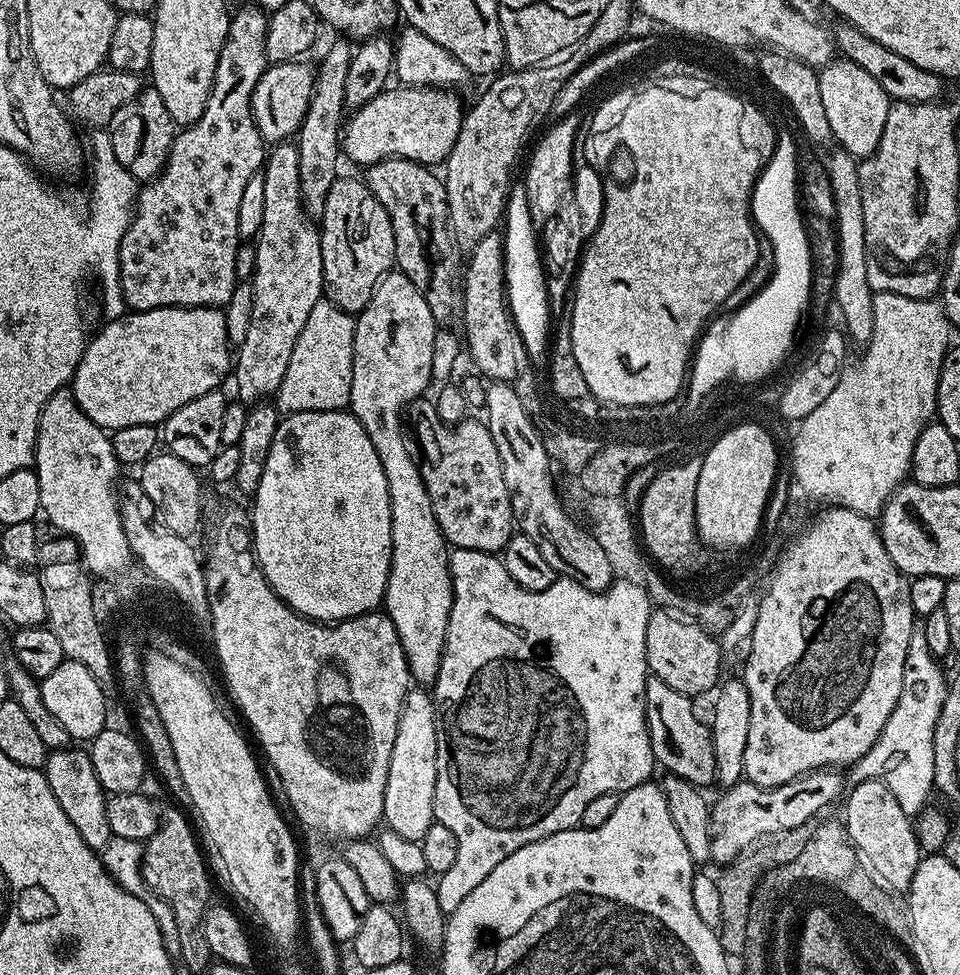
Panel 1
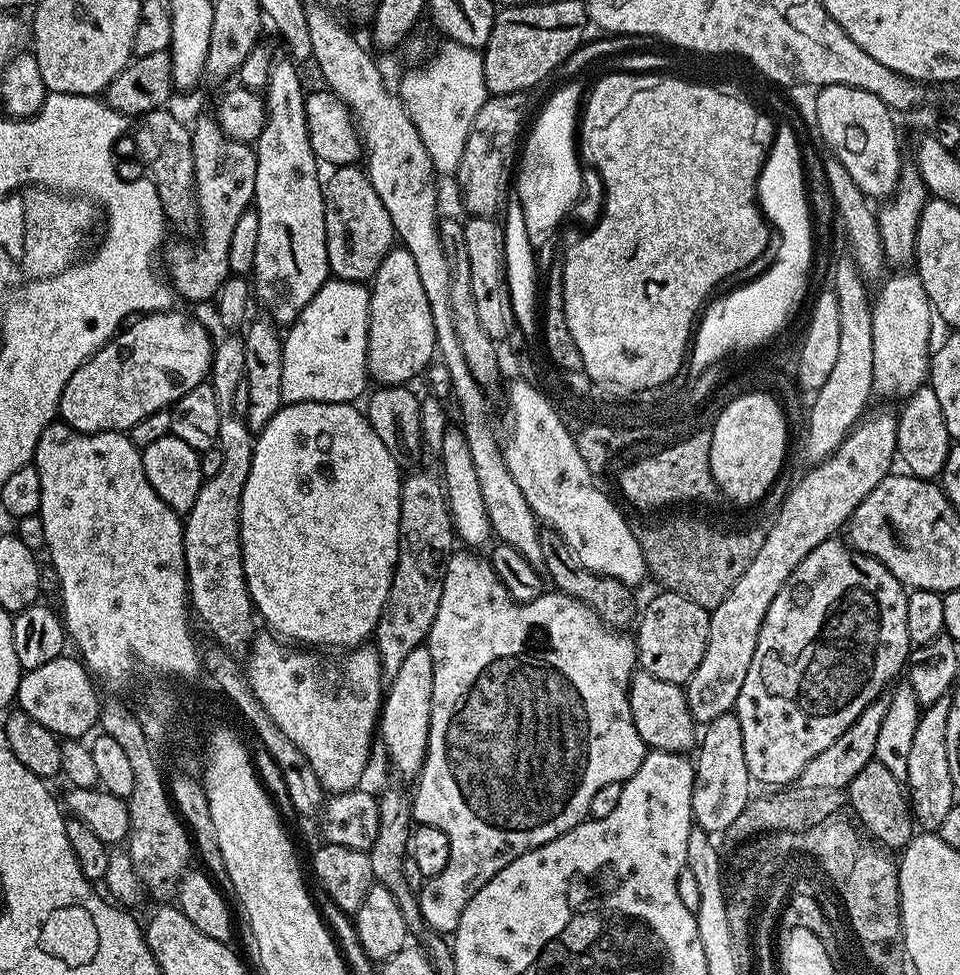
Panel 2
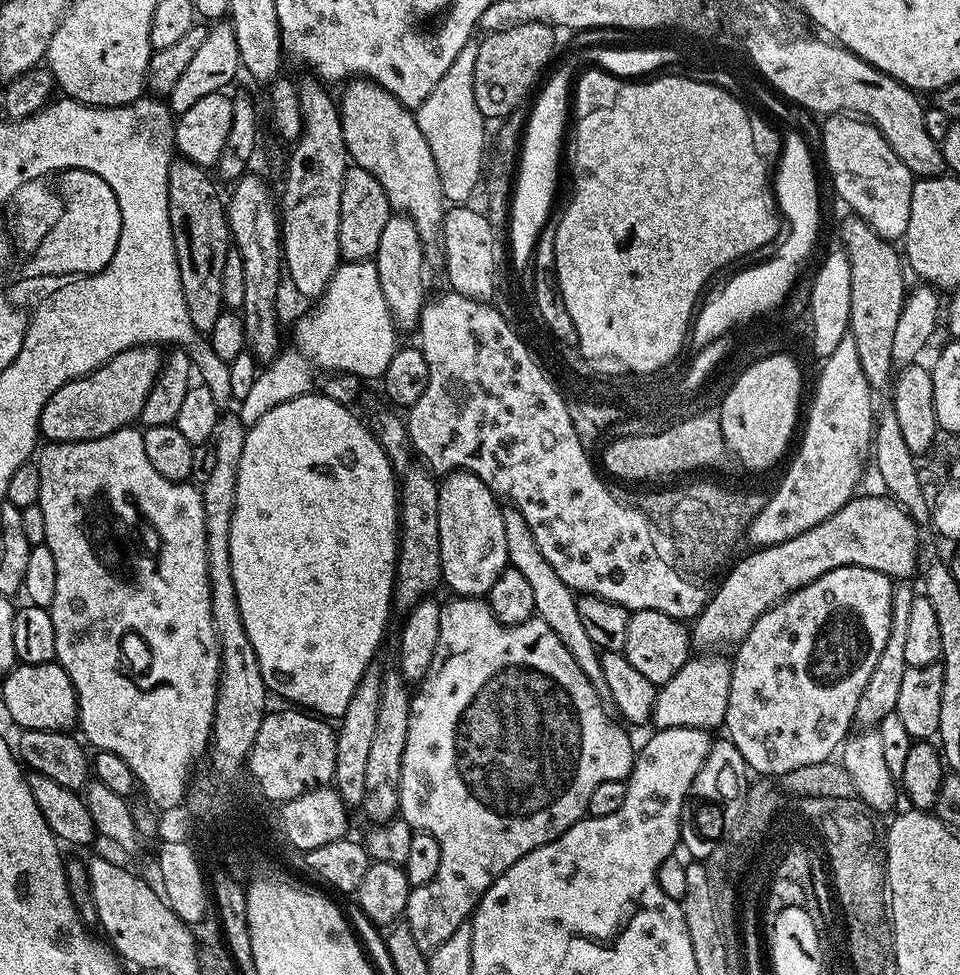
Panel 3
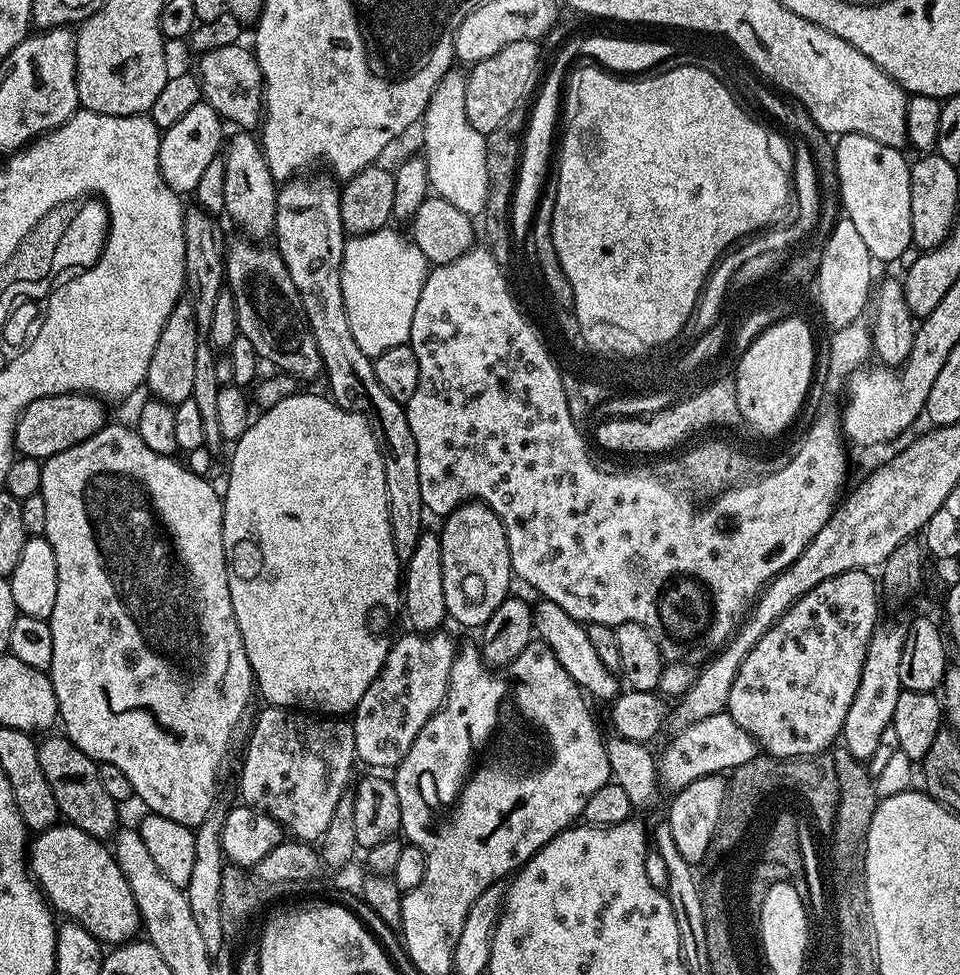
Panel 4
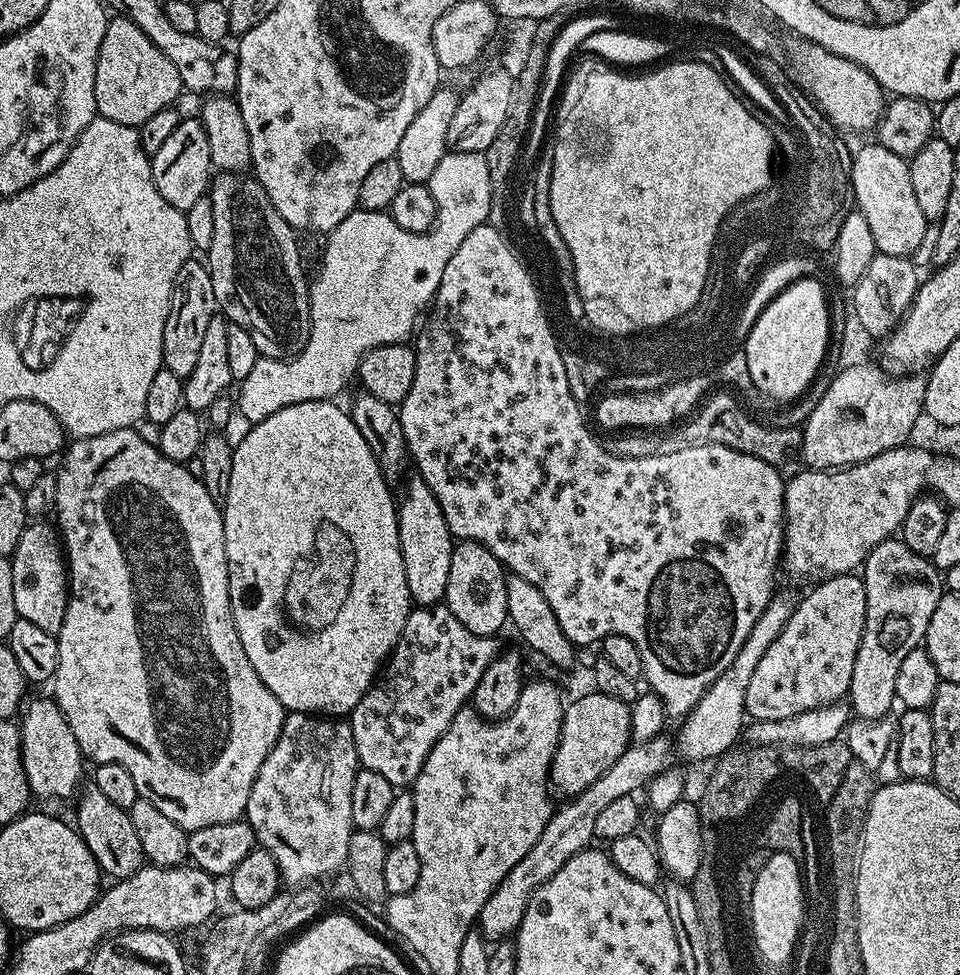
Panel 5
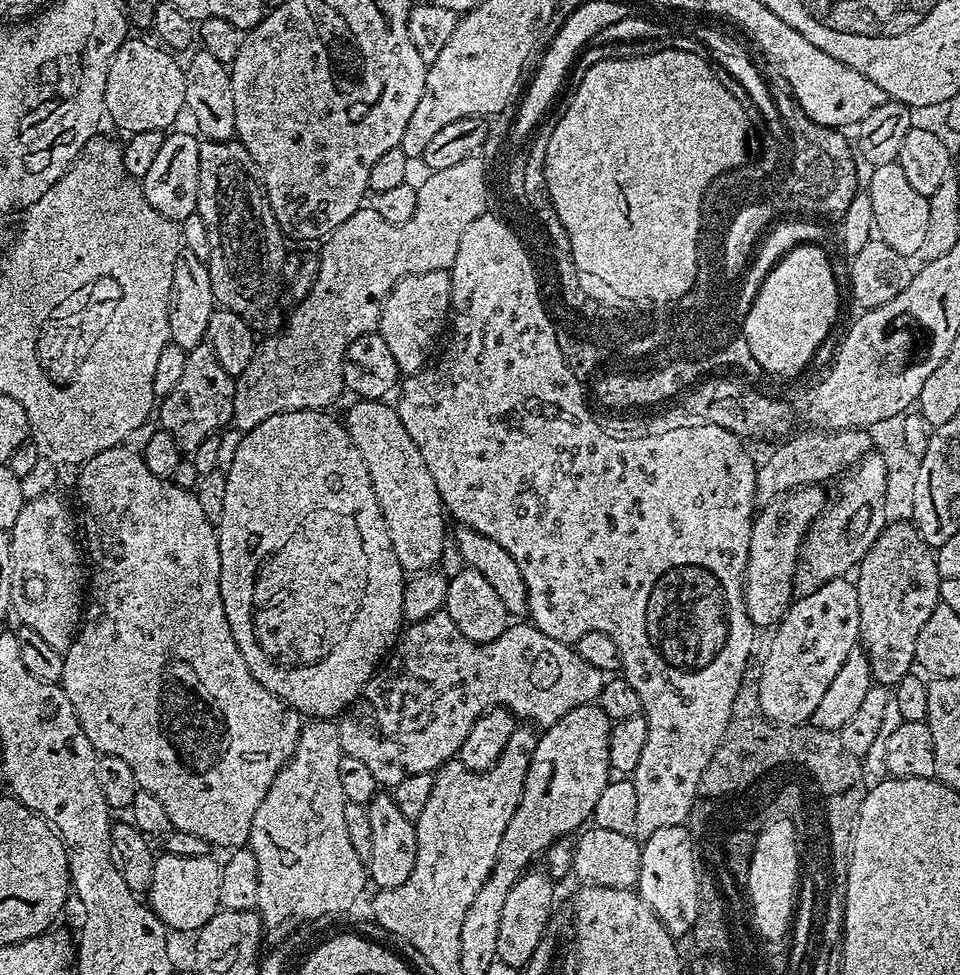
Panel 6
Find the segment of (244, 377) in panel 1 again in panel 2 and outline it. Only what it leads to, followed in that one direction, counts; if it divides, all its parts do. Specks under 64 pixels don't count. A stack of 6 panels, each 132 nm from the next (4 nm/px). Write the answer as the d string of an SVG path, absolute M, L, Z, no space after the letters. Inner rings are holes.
M277 59L273 63L270 70L270 78L268 79L268 87L263 93L264 97L264 125L262 126L262 134L254 142L254 151L256 154L256 177L254 178L254 194L256 195L254 207L258 214L258 251L254 254L254 266L250 273L250 284L254 289L255 299L260 299L260 304L265 313L276 321L277 325L290 326L300 315L302 310L306 310L306 306L314 298L314 294L318 294L318 290L322 290L322 286L330 279L328 271L328 239L326 238L326 214L324 213L324 184L322 176L320 180L321 169L318 167L318 161L314 150L310 146L310 134L306 130L306 112L304 110L304 97L306 88L300 85L300 76L296 73L297 65L291 59Z

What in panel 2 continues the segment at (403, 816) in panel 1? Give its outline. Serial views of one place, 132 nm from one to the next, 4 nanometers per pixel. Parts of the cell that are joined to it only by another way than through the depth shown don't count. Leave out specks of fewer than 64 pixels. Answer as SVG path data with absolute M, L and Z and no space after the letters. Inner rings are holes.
M421 646L410 650L410 655L398 666L398 674L390 678L384 693L384 703L380 709L380 723L378 725L379 739L384 739L384 748L388 751L388 760L404 776L415 778L420 775L426 746L428 745L428 731L430 730L430 706L432 705L432 683L434 682L434 661L430 658L430 650Z

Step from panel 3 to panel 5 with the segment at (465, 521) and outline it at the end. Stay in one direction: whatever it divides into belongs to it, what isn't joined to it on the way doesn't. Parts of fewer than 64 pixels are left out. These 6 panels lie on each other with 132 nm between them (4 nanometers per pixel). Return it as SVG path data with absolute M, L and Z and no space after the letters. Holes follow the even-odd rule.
M461 540L452 549L450 558L450 578L446 582L444 595L446 607L452 611L454 618L479 636L497 635L503 624L509 623L506 606L506 569L486 546L473 540Z

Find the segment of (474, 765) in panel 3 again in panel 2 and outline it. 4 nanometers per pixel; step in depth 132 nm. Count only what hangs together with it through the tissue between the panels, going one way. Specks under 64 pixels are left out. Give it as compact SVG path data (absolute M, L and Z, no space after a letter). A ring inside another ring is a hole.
M456 550L448 558L446 578L442 582L442 602L438 606L438 614L434 617L434 626L430 626L430 634L426 647L430 650L430 658L434 661L434 682L432 683L432 705L430 706L430 730L426 756L420 775L415 777L416 793L410 796L412 819L416 824L434 826L434 830L442 830L446 838L450 838L450 862L446 862L446 870L434 878L425 880L424 887L419 889L420 913L427 931L437 934L455 933L458 922L462 918L462 910L514 858L558 838L564 832L583 824L589 819L590 802L602 786L623 784L642 766L644 757L650 749L642 742L642 734L638 734L638 726L634 726L634 714L630 714L630 698L628 687L633 672L637 671L636 642L631 635L615 628L609 628L582 602L570 598L564 592L545 591L544 595L534 598L525 604L519 604L502 586L498 574L491 563L484 560L472 550Z

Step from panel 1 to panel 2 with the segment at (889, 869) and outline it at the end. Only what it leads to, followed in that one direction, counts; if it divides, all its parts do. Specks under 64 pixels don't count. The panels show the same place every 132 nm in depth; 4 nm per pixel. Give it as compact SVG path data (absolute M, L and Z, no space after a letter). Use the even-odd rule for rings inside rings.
M872 760L862 766L858 778L848 783L846 800L850 808L852 804L851 811L864 831L885 849L903 850L912 841L914 819L905 785L898 778L894 778L894 774L890 774L890 770L886 770L886 766L882 766L879 760Z

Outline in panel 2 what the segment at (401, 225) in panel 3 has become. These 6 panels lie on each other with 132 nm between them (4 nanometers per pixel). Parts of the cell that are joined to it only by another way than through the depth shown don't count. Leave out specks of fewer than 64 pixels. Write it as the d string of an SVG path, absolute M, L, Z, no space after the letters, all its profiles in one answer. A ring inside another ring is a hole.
M403 246L393 247L370 281L368 375L380 386L404 386L420 371L421 375L436 355L434 318L418 278L417 263Z

